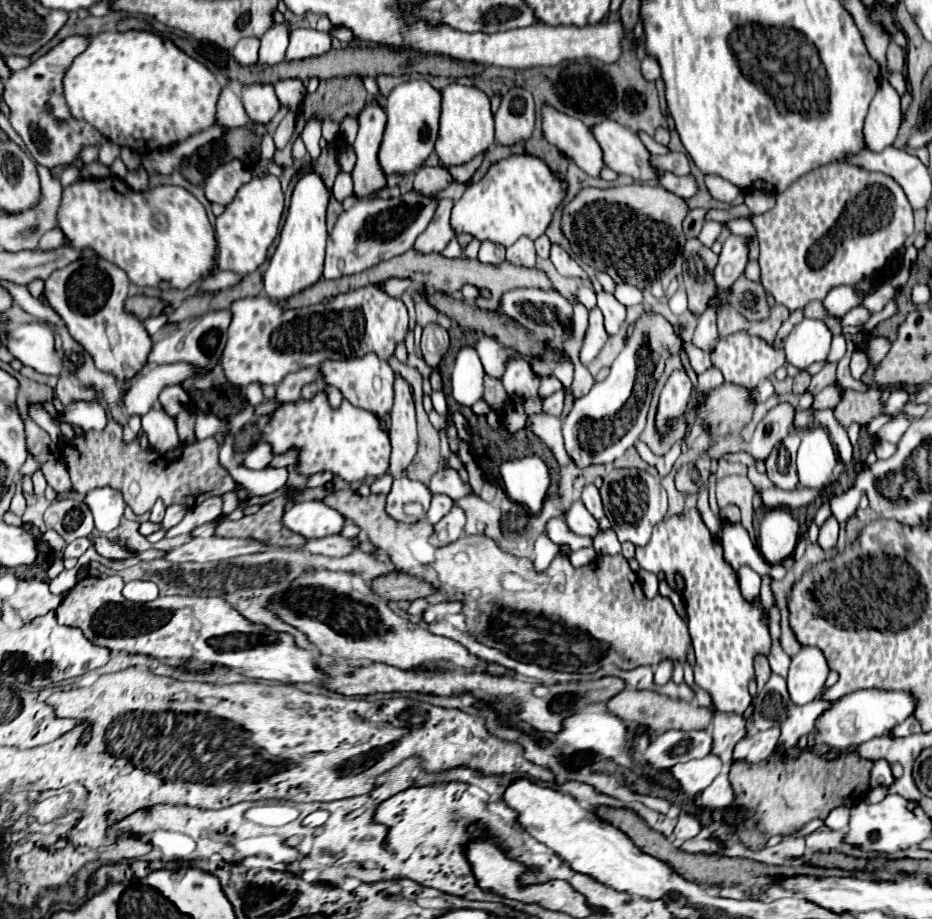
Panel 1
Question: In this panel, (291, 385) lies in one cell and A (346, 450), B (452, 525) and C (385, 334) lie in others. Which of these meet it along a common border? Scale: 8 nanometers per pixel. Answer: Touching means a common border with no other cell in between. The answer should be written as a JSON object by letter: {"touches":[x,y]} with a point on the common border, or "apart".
{"A":{"touches":[290,401]},"B":"apart","C":{"touches":[295,371]}}

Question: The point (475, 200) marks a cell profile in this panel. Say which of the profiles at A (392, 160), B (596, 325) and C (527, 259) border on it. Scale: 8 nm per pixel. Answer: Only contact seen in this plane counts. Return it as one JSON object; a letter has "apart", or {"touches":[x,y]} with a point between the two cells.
{"A":"apart","B":"apart","C":{"touches":[520,237]}}

